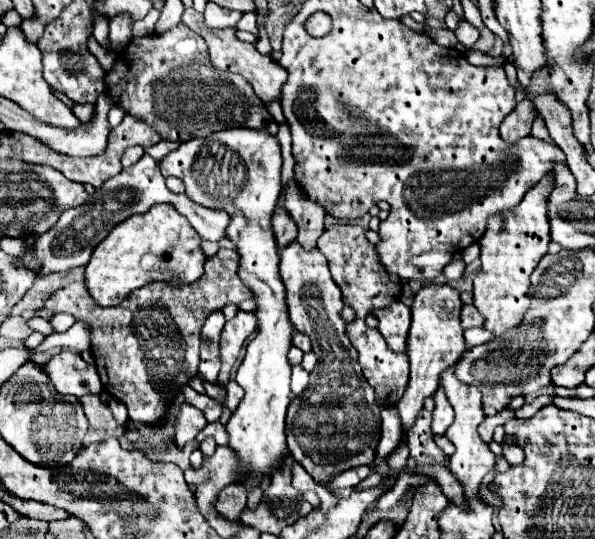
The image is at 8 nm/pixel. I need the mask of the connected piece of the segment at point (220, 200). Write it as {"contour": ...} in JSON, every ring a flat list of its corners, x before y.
{"contour":[[223,130,213,132,207,138,195,138,183,142,177,150,161,160,161,172,171,172,181,178,185,192,193,202,199,202,213,210,227,210,233,206,235,228,243,228,239,234,229,234,233,226,227,226,227,238,233,240,241,262,239,278,257,302,257,336,247,344,247,354,237,370,237,384,245,390,239,408,227,422,229,446,251,466,251,474,243,480,245,488,259,484,261,476,273,468,273,464,287,454,285,444,285,414,291,402,291,364,287,350,291,348,293,324,287,310,287,292,279,276,279,248,271,228,271,214,281,196,281,148,277,138,265,134,265,130]]}

